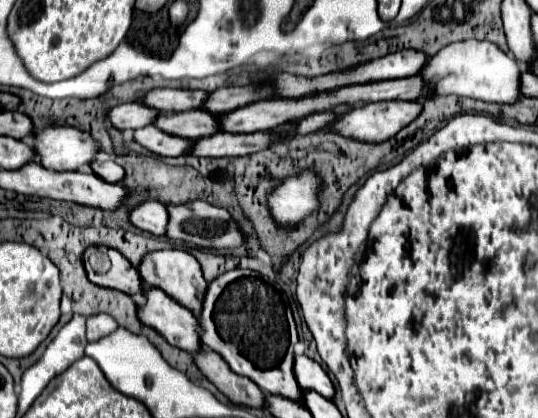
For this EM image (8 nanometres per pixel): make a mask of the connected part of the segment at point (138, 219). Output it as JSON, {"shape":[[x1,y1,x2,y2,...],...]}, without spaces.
{"shape":[[145,201,131,209,129,213,131,225,141,231,149,231,151,235,165,235,167,227,167,211,165,205,159,201]]}

